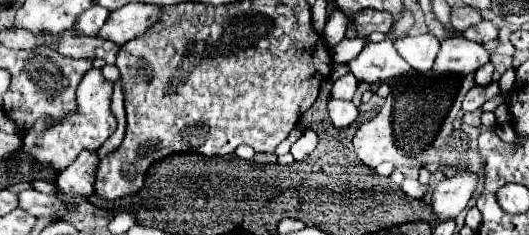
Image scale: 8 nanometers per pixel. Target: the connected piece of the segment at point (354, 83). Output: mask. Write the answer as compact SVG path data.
M347 73L332 83L331 97L352 101L358 88L358 80L352 73Z

